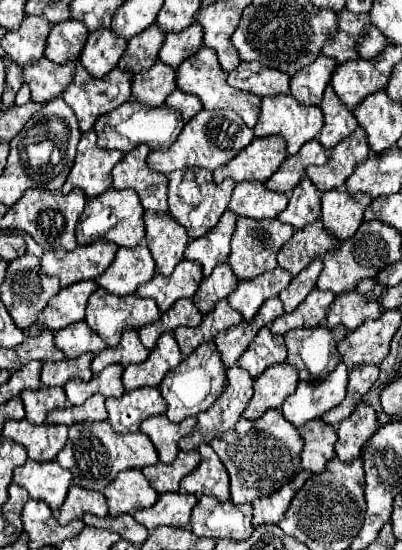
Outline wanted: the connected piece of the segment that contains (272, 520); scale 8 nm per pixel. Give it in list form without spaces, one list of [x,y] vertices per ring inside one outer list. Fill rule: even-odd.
[[[302,470],[290,484],[286,484],[282,490],[274,492],[268,498],[256,498],[252,502],[254,506],[254,526],[260,524],[280,524],[286,516],[286,510],[296,496],[296,492],[304,486],[304,482],[310,478],[310,472]]]

